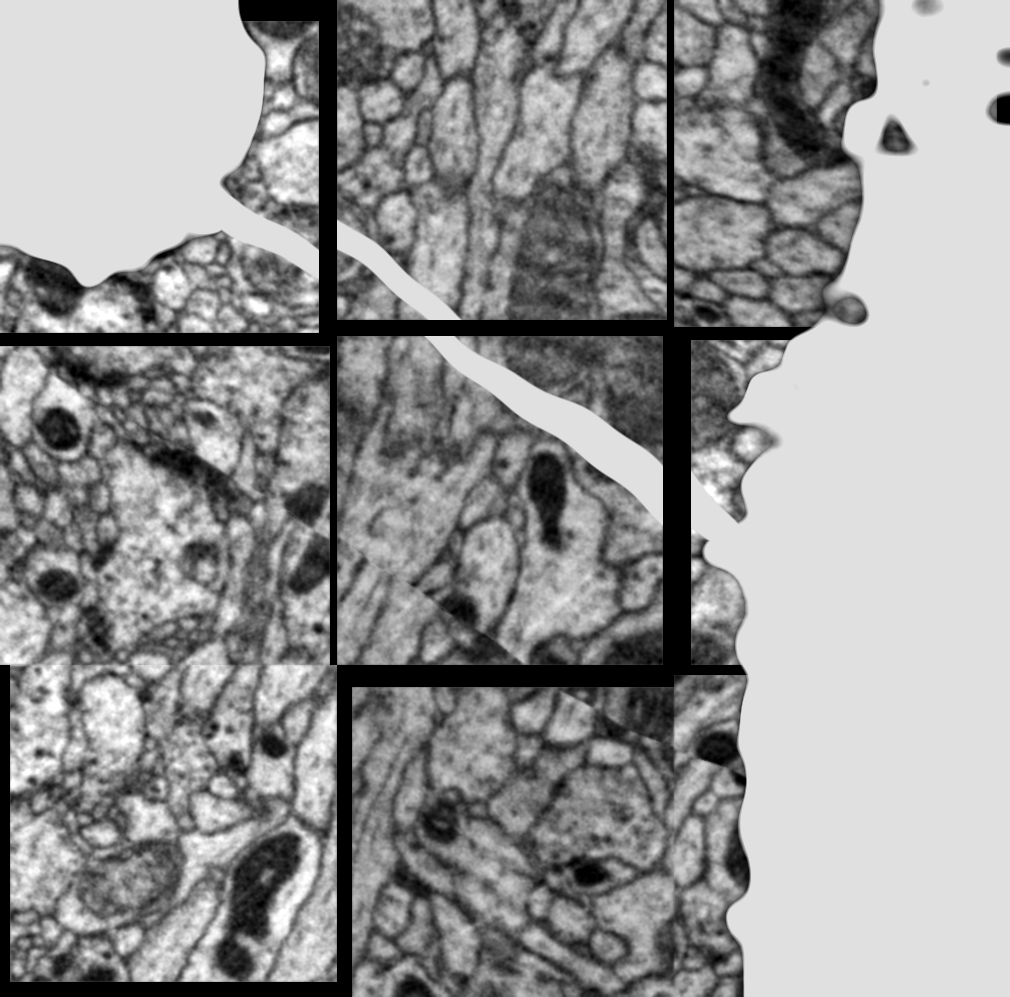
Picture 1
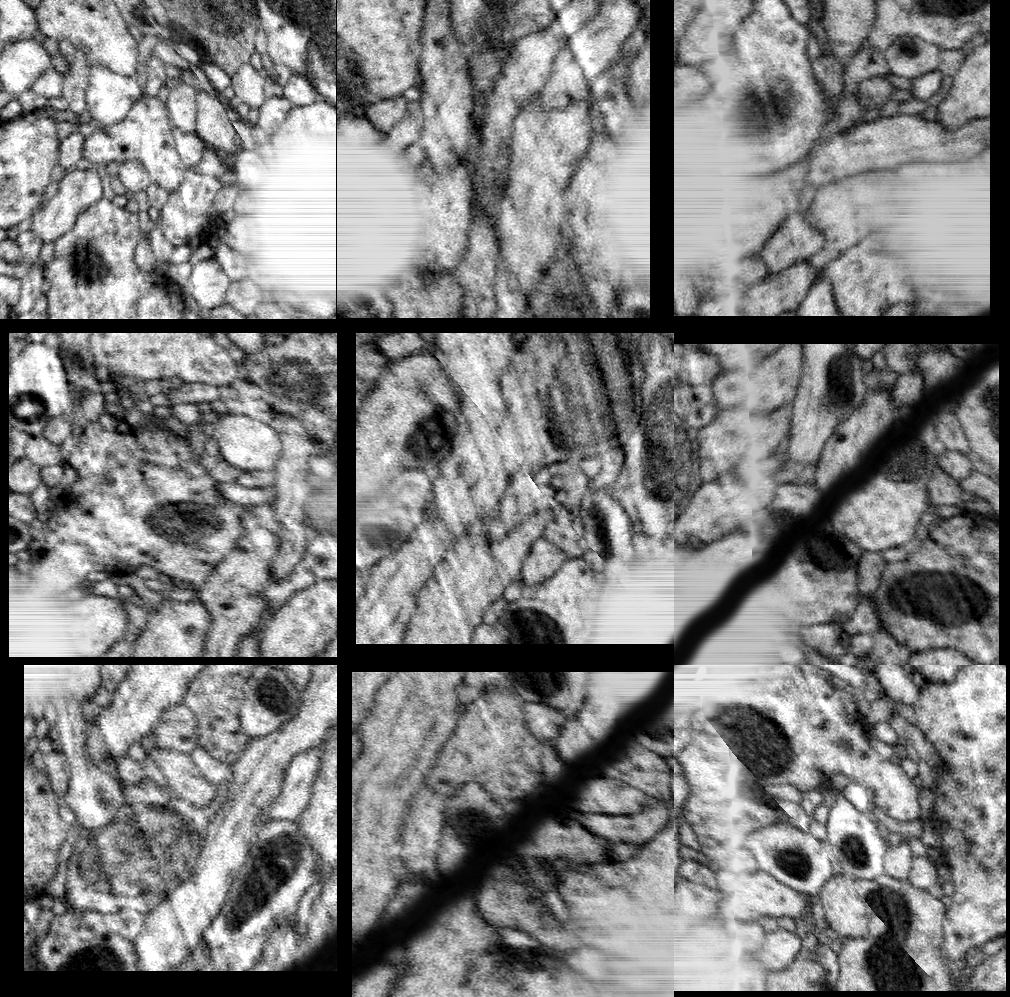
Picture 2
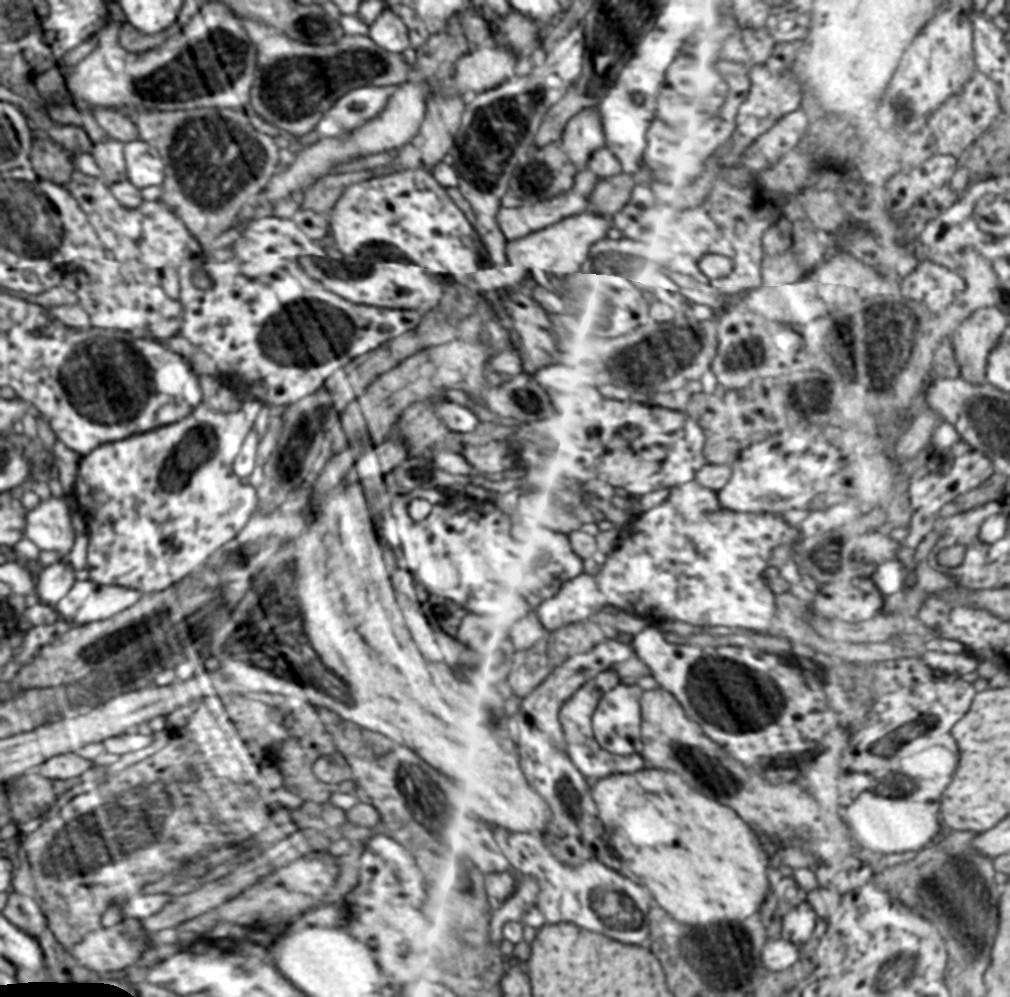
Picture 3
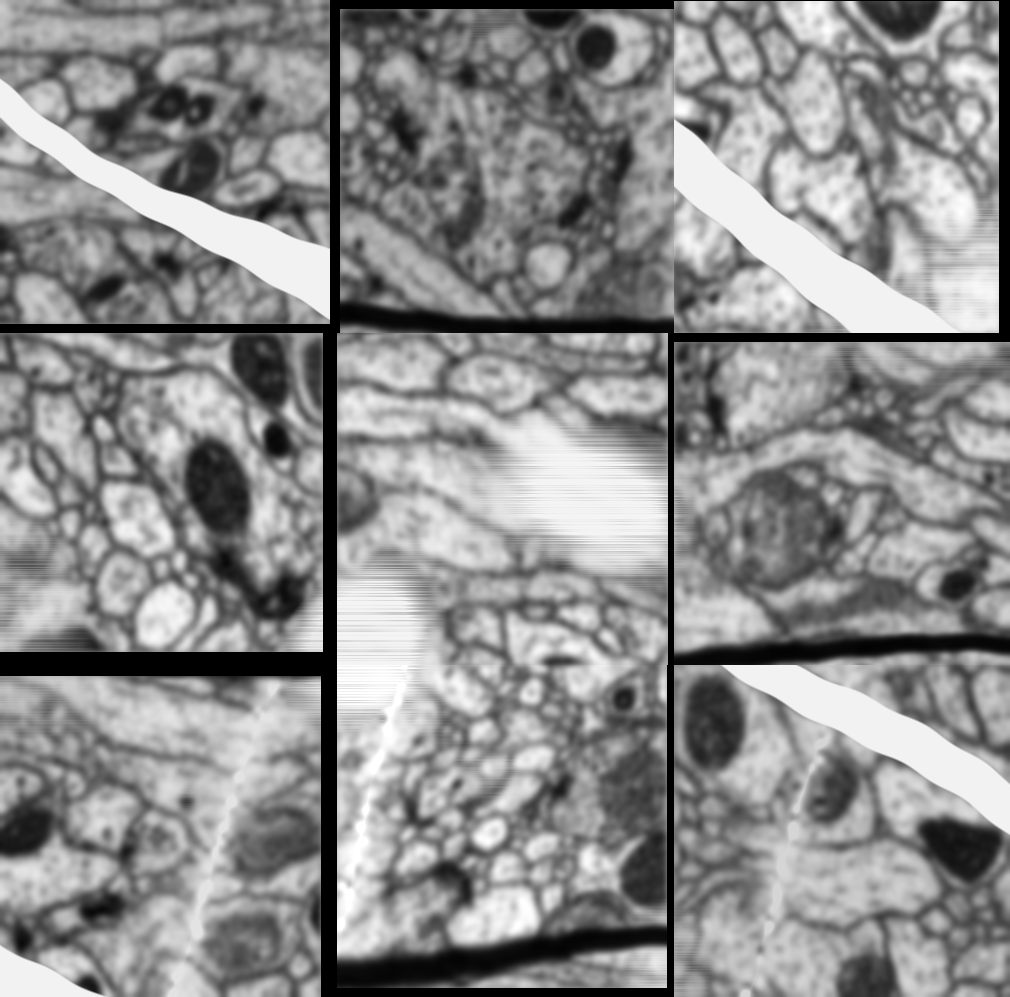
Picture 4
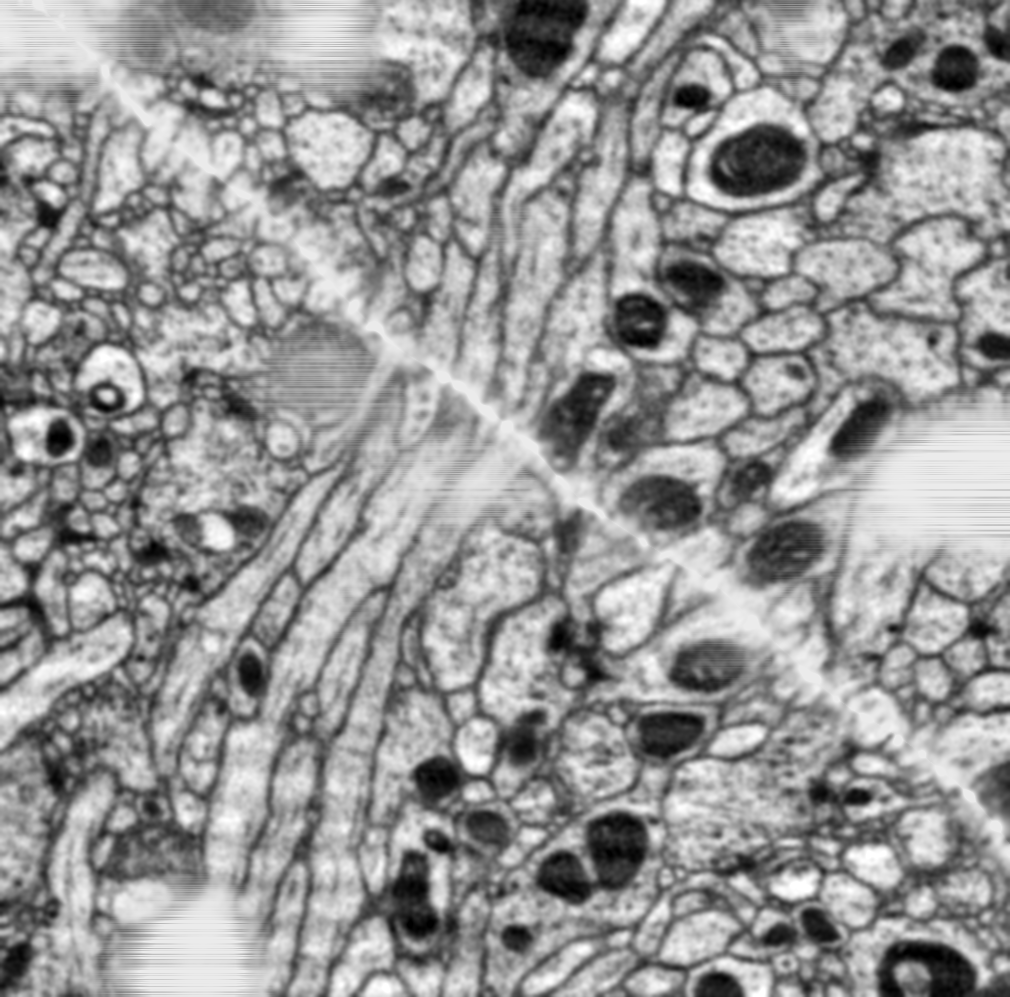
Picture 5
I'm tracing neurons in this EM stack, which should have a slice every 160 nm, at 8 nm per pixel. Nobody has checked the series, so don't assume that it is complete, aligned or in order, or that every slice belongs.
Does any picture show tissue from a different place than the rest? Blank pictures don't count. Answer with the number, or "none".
3

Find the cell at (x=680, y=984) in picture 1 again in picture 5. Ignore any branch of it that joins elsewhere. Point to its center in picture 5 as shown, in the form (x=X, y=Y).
(x=608, y=970)

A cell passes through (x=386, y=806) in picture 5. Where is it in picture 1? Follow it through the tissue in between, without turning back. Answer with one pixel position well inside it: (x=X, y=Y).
(x=472, y=751)

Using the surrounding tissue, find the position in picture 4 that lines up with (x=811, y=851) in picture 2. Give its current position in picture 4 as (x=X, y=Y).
(x=157, y=541)

